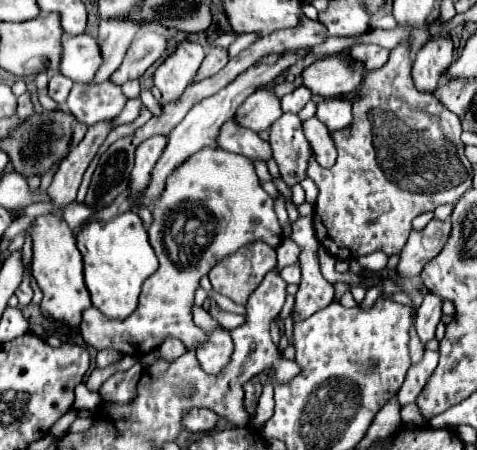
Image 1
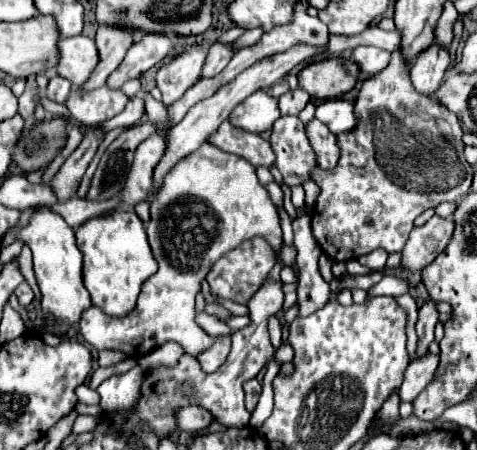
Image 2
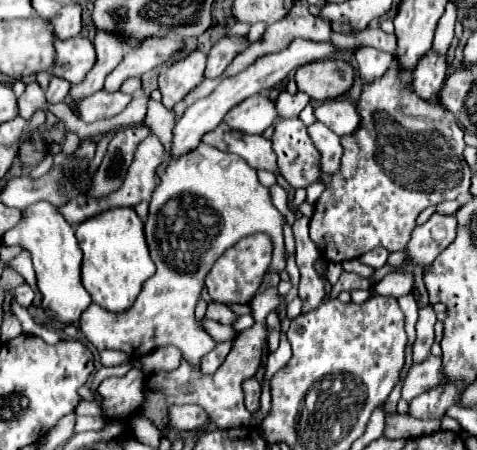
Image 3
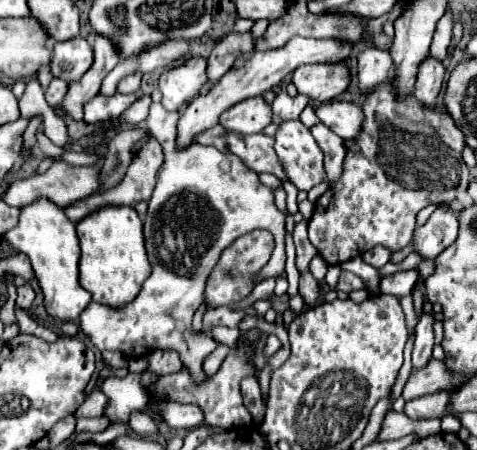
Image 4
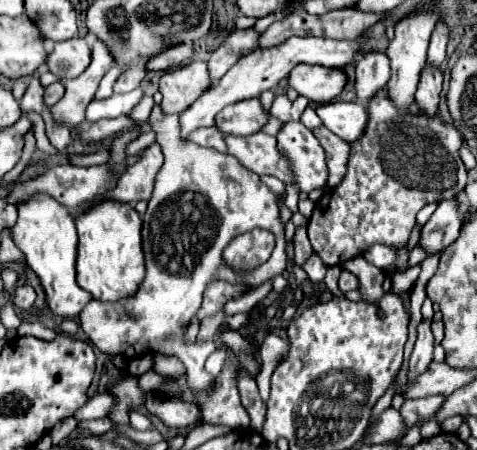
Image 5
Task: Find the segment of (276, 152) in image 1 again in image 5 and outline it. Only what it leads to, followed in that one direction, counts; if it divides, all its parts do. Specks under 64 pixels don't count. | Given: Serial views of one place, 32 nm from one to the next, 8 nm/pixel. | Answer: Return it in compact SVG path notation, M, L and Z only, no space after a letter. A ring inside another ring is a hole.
M302 122L282 124L276 140L280 154L290 162L294 184L302 192L312 192L326 184L328 168L324 150Z

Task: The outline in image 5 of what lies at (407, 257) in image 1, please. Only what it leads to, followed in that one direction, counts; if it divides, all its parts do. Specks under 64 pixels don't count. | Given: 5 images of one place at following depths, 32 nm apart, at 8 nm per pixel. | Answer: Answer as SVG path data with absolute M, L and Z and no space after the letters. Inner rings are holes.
M444 200L438 204L430 220L420 230L418 246L424 248L428 256L442 252L460 234L460 216L456 212L456 200Z

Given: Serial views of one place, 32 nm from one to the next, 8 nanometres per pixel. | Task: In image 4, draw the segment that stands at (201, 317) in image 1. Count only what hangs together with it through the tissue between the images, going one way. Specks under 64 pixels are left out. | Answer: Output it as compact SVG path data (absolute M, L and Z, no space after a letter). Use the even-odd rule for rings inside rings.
M212 326L212 338L216 342L222 342L222 344L228 344L230 348L234 348L236 340L240 340L240 330L228 328L228 326Z

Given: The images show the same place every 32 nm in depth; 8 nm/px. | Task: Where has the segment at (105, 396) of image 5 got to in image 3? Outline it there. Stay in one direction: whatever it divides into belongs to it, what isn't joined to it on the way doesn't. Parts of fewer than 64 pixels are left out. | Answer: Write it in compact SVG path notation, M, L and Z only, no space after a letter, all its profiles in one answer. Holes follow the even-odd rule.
M95 392L95 399L93 401L81 401L75 409L75 414L79 416L102 416L103 410L101 407L102 397Z

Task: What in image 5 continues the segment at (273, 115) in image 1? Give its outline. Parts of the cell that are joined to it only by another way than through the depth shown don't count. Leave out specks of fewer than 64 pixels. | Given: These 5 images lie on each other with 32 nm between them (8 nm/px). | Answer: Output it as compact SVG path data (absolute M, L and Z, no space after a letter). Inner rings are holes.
M250 98L236 102L230 108L224 108L216 118L216 126L226 134L248 136L260 132L262 126L268 122L268 118L270 112L264 110L260 98Z

